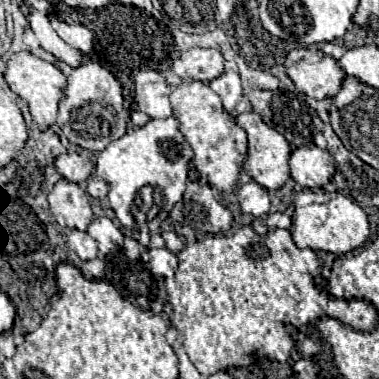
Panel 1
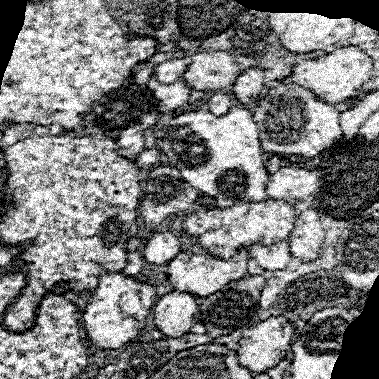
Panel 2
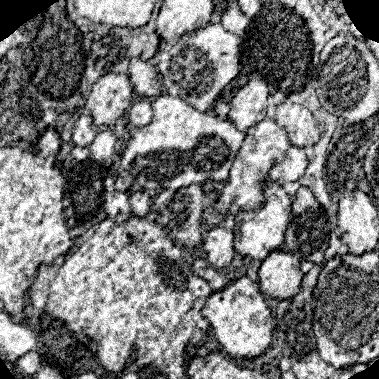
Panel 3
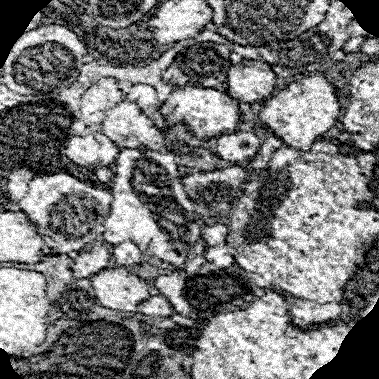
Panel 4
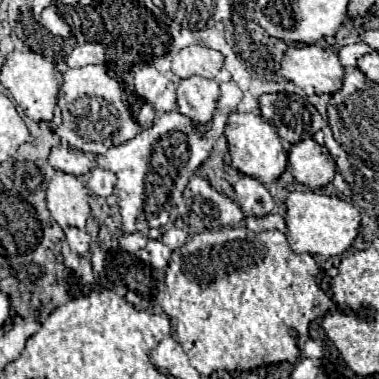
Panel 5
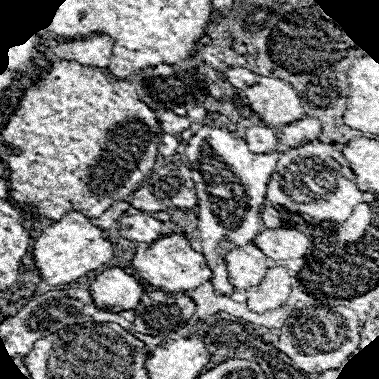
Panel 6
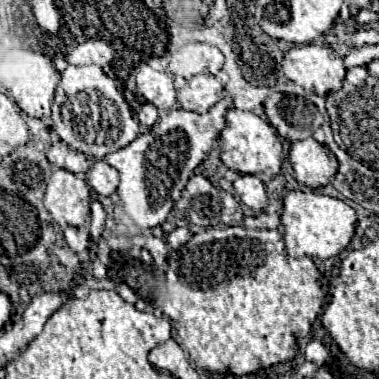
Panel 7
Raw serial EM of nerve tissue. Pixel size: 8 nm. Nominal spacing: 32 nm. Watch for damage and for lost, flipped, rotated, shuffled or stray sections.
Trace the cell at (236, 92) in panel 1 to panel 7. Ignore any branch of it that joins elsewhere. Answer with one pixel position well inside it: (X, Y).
(153, 170)

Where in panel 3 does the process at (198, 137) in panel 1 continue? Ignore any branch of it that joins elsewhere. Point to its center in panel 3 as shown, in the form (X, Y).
(266, 145)

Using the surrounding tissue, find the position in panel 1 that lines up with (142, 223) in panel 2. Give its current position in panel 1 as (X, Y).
(236, 225)

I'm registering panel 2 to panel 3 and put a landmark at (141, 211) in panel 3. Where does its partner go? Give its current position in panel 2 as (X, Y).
(143, 164)

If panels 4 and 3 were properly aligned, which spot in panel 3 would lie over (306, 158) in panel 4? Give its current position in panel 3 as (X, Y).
(192, 310)

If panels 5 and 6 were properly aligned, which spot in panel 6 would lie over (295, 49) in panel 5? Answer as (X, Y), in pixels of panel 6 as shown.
(204, 365)

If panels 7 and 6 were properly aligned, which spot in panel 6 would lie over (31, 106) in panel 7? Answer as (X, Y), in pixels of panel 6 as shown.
(363, 147)

